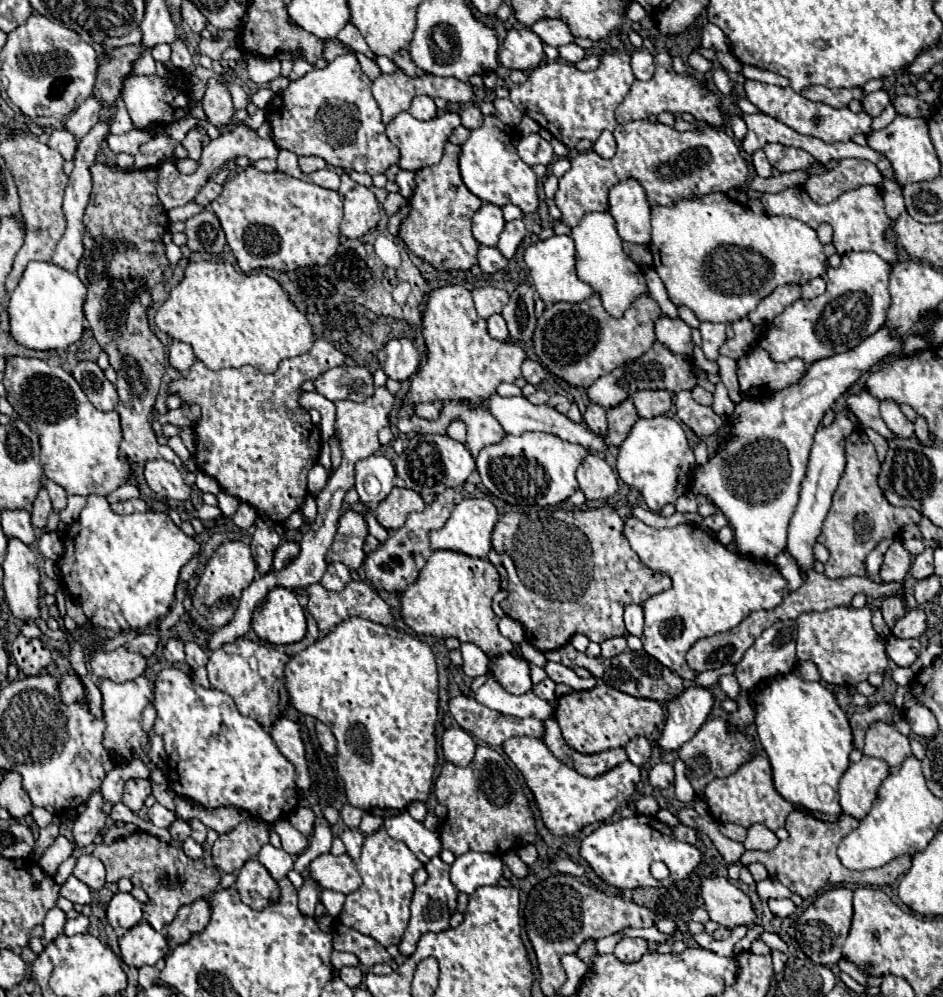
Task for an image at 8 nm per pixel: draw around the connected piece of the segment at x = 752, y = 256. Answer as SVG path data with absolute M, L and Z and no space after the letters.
M708 194L700 200L680 200L674 206L652 206L652 240L648 244L654 256L654 270L666 286L668 298L676 306L688 306L700 322L732 324L746 318L758 302L776 286L796 284L818 278L826 270L824 246L816 230L802 220L788 216L754 214L748 206L728 200L726 194Z

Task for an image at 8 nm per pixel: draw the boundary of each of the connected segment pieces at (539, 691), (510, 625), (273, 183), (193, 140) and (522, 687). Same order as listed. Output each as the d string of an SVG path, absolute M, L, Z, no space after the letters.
M546 678L546 680L542 680L538 686L534 686L534 694L538 696L538 698L548 698L548 700L552 700L552 698L556 698L554 696L554 682L550 680L550 678Z
M504 616L500 622L498 622L498 628L500 632L510 638L514 644L520 644L524 642L524 628L520 628L520 624L516 624L516 620L512 620L510 616Z
M248 166L226 180L222 194L210 208L226 232L228 246L240 270L246 274L262 268L288 272L304 266L320 266L338 248L338 224L342 220L338 192L282 172L260 172Z
M198 126L198 130L190 130L190 132L186 134L182 146L186 148L188 158L192 158L192 160L198 160L198 158L200 158L200 154L202 154L202 134L204 134L204 132L206 132L206 130Z
M504 652L500 656L494 656L490 662L490 674L494 674L498 684L510 694L518 696L532 690L530 664L528 660L524 660L514 652Z

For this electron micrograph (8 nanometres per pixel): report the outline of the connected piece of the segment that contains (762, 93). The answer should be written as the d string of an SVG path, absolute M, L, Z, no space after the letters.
M746 80L744 84L746 90L746 98L766 116L772 116L774 120L780 120L782 124L790 126L792 130L804 134L804 136L812 136L818 140L824 140L826 144L836 144L836 142L850 142L852 136L856 134L864 134L868 136L872 132L872 116L868 116L866 112L852 112L848 106L844 108L832 108L824 102L812 102L806 100L802 94L794 92L790 86L780 88L780 86L772 86L772 84L762 84L762 82L754 82L754 80Z

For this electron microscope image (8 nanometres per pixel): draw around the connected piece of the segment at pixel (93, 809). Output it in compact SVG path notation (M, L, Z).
M98 788L96 792L90 794L90 798L86 802L86 810L82 814L78 814L78 818L74 820L72 834L74 834L74 844L76 846L92 844L96 834L104 830L108 814L102 810L102 804L104 804L104 796Z

